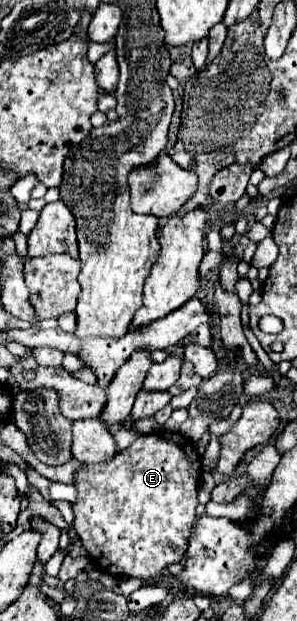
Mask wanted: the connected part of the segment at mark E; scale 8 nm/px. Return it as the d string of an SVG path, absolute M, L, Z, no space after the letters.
M152 432L138 436L126 450L118 452L108 462L88 464L76 474L78 500L74 510L74 530L80 536L90 560L114 578L140 578L154 582L164 576L166 566L182 562L186 556L186 544L196 520L198 506L198 480L202 472L200 454L180 432Z

